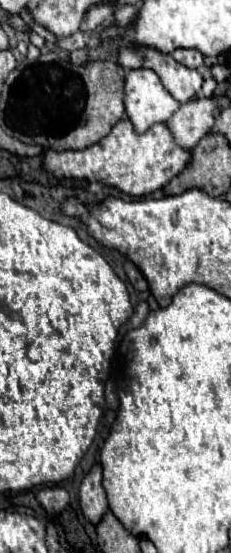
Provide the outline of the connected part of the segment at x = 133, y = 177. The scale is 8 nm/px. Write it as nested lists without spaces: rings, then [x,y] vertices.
[[[128,119],[118,121],[112,131],[100,139],[98,143],[80,149],[80,151],[52,151],[48,149],[44,153],[44,169],[54,173],[54,177],[72,177],[72,179],[88,179],[88,181],[100,181],[104,185],[116,187],[118,191],[142,197],[148,193],[154,193],[156,189],[162,189],[172,177],[176,177],[186,165],[188,165],[188,151],[182,151],[178,147],[164,123],[158,123],[150,127],[144,135],[138,135]]]

